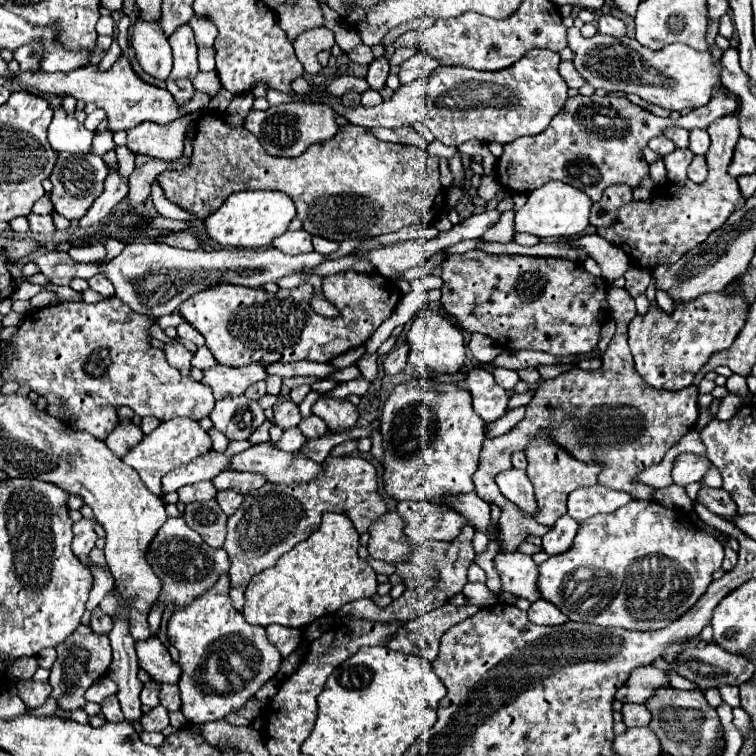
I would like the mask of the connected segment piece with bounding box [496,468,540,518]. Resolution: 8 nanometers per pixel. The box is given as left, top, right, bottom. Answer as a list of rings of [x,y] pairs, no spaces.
[[[510,468],[504,474],[498,474],[496,484],[498,484],[502,496],[508,498],[510,502],[514,502],[524,512],[524,516],[530,516],[530,518],[538,516],[540,508],[536,504],[534,488],[532,488],[532,482],[528,480],[526,472]]]

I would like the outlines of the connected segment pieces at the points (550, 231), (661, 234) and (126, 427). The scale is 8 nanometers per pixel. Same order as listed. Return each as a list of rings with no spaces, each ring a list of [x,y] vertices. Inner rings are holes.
[[[560,180],[548,182],[542,188],[536,188],[528,194],[528,202],[516,212],[516,232],[534,234],[538,238],[574,238],[584,232],[590,218],[592,200],[582,194],[582,190],[576,190],[570,184],[564,184]]]
[[[740,112],[728,114],[712,122],[706,132],[710,134],[710,150],[706,154],[708,162],[708,180],[702,184],[684,182],[680,186],[666,182],[656,186],[646,202],[630,202],[620,210],[620,222],[616,226],[598,230],[602,238],[622,248],[628,256],[636,258],[638,268],[654,270],[660,264],[672,264],[680,260],[688,250],[696,248],[700,242],[708,238],[708,234],[724,224],[724,220],[744,206],[744,198],[738,190],[736,178],[726,172],[726,166],[732,160],[734,146],[740,138]]]
[[[118,424],[116,430],[112,430],[112,434],[106,438],[106,446],[118,456],[124,458],[128,454],[128,450],[132,450],[134,446],[140,444],[140,440],[144,438],[142,430],[136,424]]]

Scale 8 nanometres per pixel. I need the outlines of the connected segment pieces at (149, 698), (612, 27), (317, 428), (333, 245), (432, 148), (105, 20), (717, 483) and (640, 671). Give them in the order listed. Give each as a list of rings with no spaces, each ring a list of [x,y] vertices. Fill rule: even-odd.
[[[148,682],[148,684],[144,684],[142,694],[140,694],[142,704],[148,706],[148,708],[158,706],[158,704],[160,704],[160,700],[158,700],[158,692],[160,692],[160,686],[156,686],[156,682]]]
[[[608,14],[608,16],[600,16],[598,32],[614,36],[614,38],[622,38],[626,34],[626,26],[624,26],[624,22],[620,18],[614,18],[614,16]]]
[[[308,416],[308,418],[304,418],[300,424],[298,424],[298,428],[302,430],[302,434],[306,436],[306,438],[320,438],[320,436],[324,436],[326,432],[328,432],[328,426],[324,424],[324,420],[320,420],[318,416]]]
[[[314,236],[314,250],[316,252],[320,252],[320,254],[332,254],[332,252],[336,252],[338,248],[340,248],[340,244],[338,242],[334,242],[334,240],[324,240],[324,238],[320,238],[320,236]]]
[[[434,140],[432,144],[428,144],[428,154],[430,156],[436,156],[436,158],[452,158],[458,150],[454,146],[446,146],[438,140]]]
[[[102,16],[96,24],[96,32],[102,34],[102,36],[112,36],[114,28],[116,28],[116,22],[114,22],[112,16]]]
[[[711,465],[709,471],[703,478],[702,483],[711,488],[721,488],[722,487],[721,474],[714,465]]]
[[[640,666],[632,670],[626,684],[616,692],[616,700],[642,704],[652,696],[652,690],[660,686],[670,686],[664,672],[654,666]]]

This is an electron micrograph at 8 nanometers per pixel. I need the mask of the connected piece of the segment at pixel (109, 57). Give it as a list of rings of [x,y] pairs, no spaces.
[[[114,40],[114,42],[112,42],[112,46],[110,46],[110,50],[104,54],[104,58],[102,58],[102,62],[100,62],[98,66],[100,66],[102,70],[108,70],[108,68],[110,68],[110,66],[120,58],[120,56],[122,56],[122,50],[120,50],[118,42]]]

